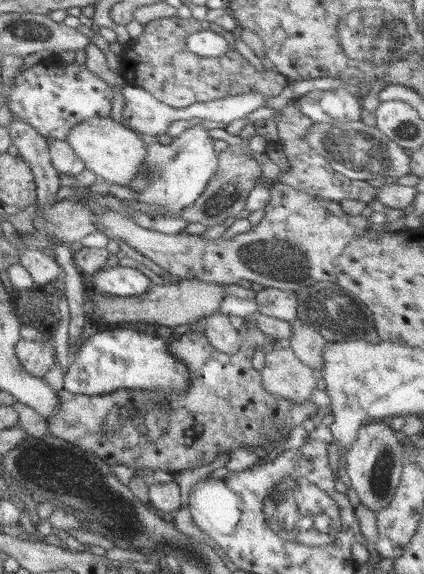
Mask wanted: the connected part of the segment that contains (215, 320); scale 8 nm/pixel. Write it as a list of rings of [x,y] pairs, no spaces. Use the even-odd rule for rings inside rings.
[[[221,311],[207,316],[205,333],[221,352],[237,354],[242,349],[240,330],[233,326],[228,314]]]

